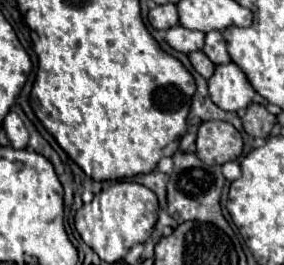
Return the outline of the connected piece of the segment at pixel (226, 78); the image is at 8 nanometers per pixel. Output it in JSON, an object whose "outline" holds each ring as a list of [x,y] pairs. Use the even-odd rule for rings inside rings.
{"outline":[[[217,65],[213,77],[207,81],[211,101],[223,111],[237,111],[251,103],[255,91],[245,73],[235,65]]]}

